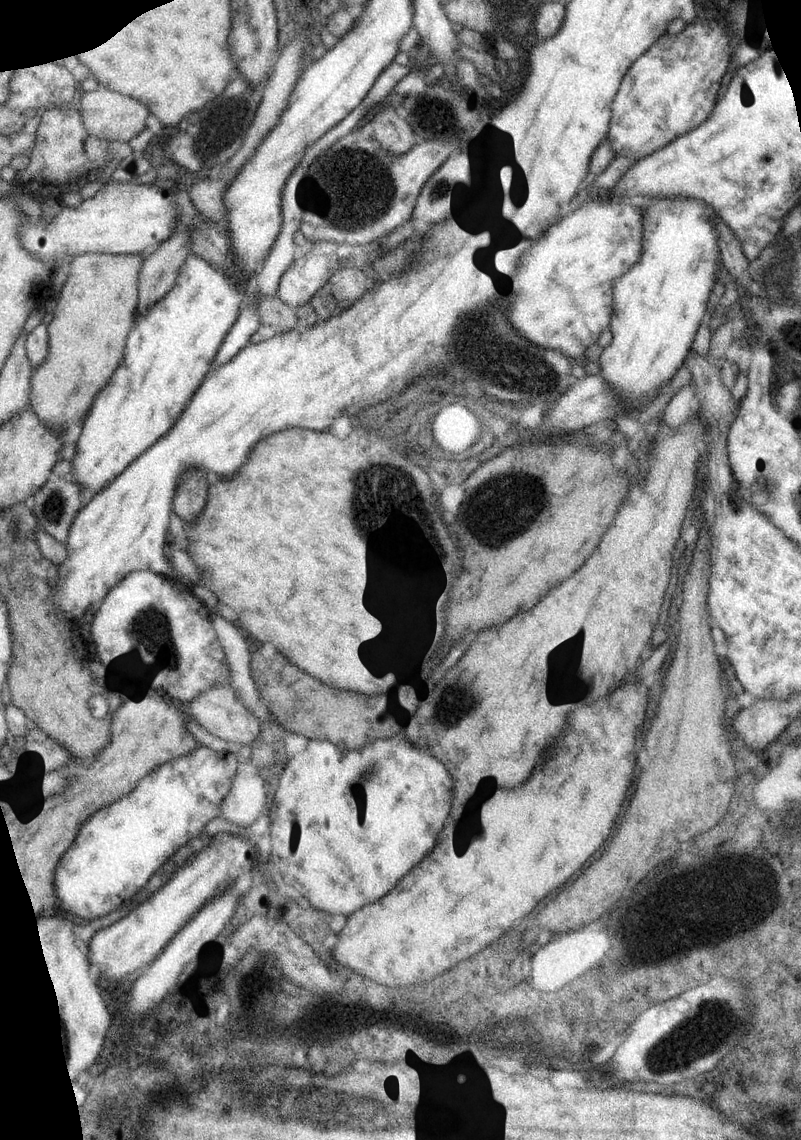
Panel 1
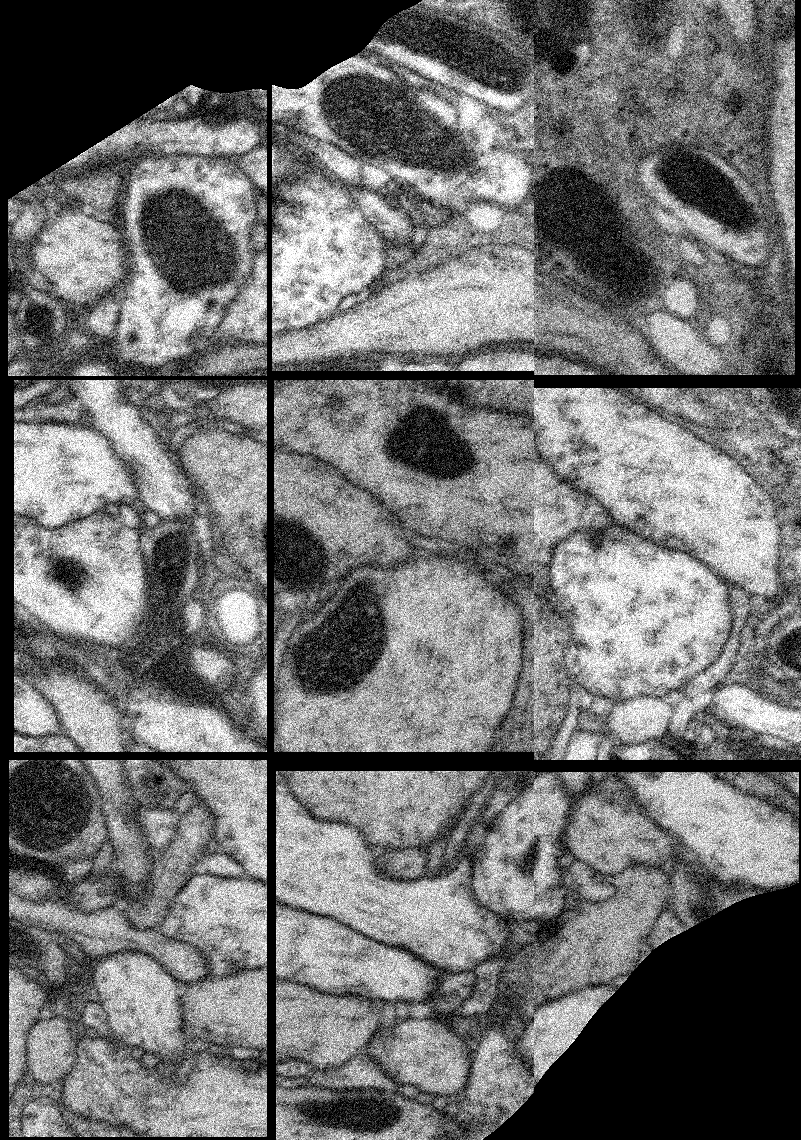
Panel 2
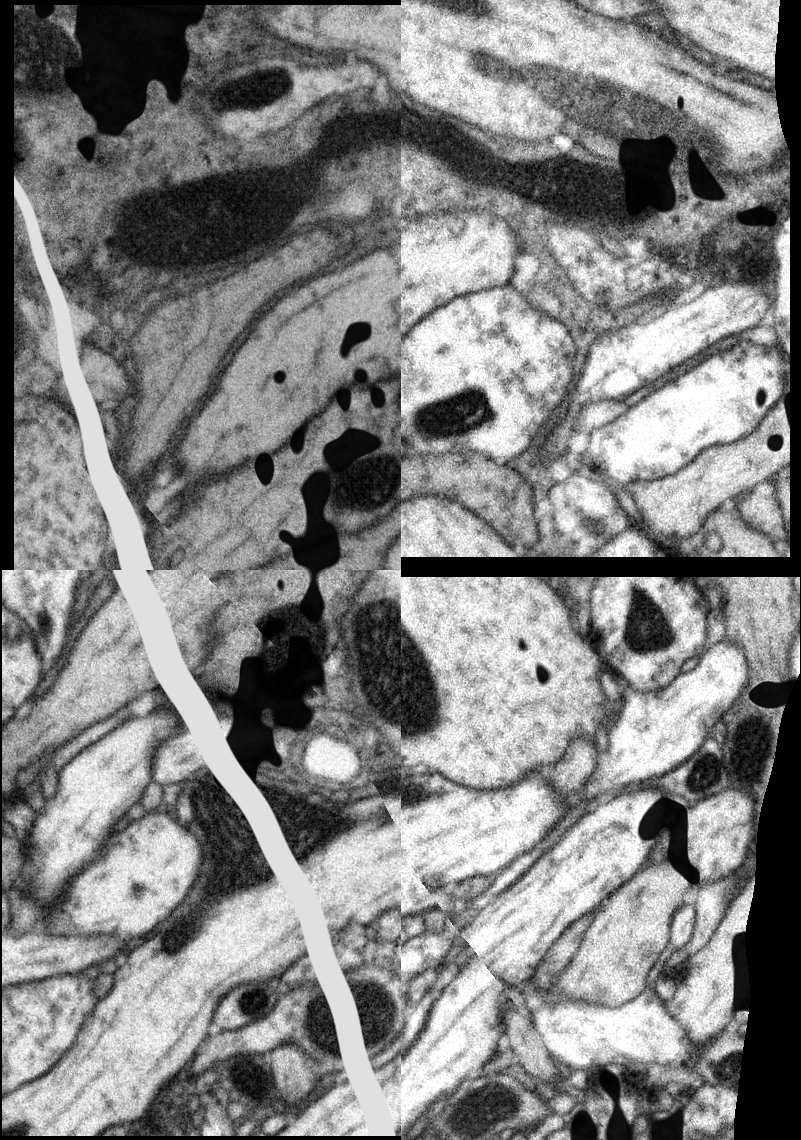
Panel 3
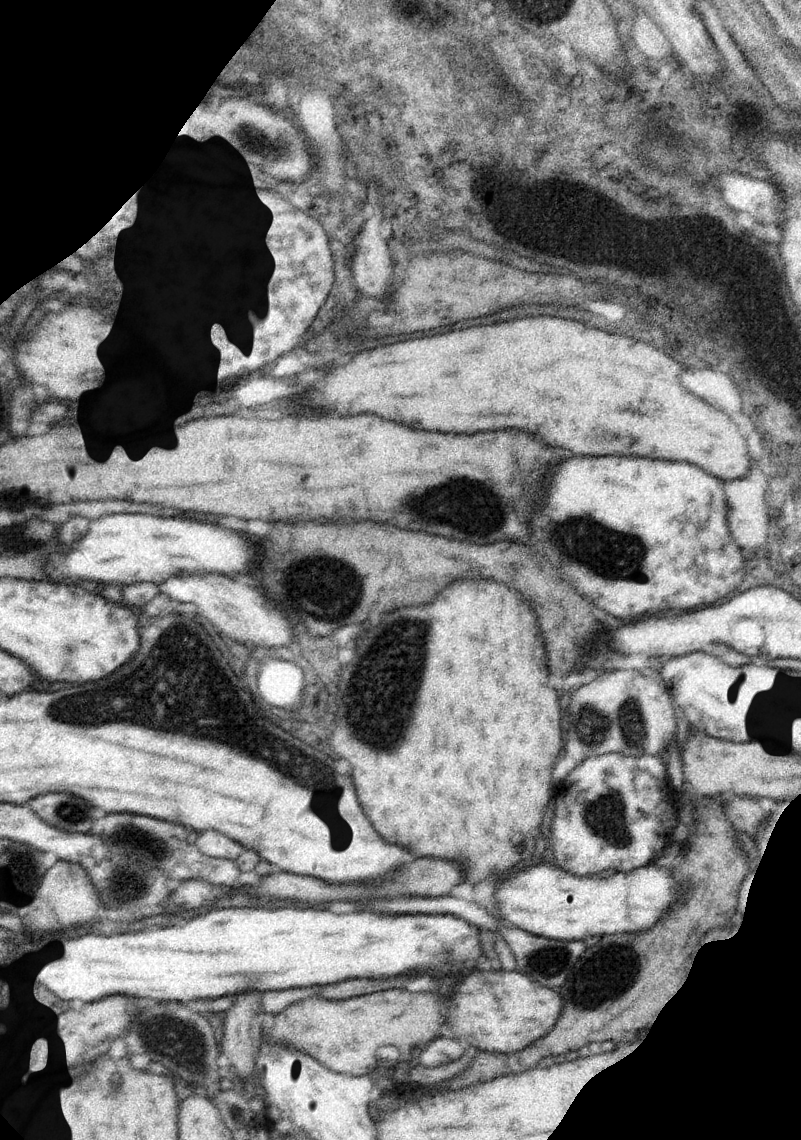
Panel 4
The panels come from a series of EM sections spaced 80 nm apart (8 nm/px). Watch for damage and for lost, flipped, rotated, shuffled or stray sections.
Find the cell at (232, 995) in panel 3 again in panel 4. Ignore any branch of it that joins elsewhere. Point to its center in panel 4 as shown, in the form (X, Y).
(68, 813)

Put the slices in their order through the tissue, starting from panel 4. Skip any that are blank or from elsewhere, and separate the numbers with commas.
4, 3, 1, 2

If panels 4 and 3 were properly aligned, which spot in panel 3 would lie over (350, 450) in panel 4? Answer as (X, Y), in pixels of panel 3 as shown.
(229, 528)

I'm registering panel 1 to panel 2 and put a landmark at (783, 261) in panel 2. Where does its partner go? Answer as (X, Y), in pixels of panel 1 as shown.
(621, 1077)

